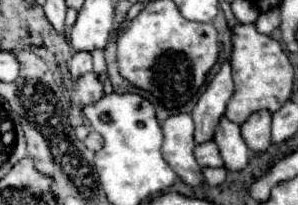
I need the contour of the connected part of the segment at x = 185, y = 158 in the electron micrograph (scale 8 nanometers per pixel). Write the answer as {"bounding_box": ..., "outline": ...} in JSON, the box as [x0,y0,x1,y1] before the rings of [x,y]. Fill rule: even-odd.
{"bounding_box":[163,113,201,185],"outline":[[[177,113],[163,121],[163,157],[171,169],[189,185],[201,185],[201,167],[193,157],[193,119],[189,113]]]}

